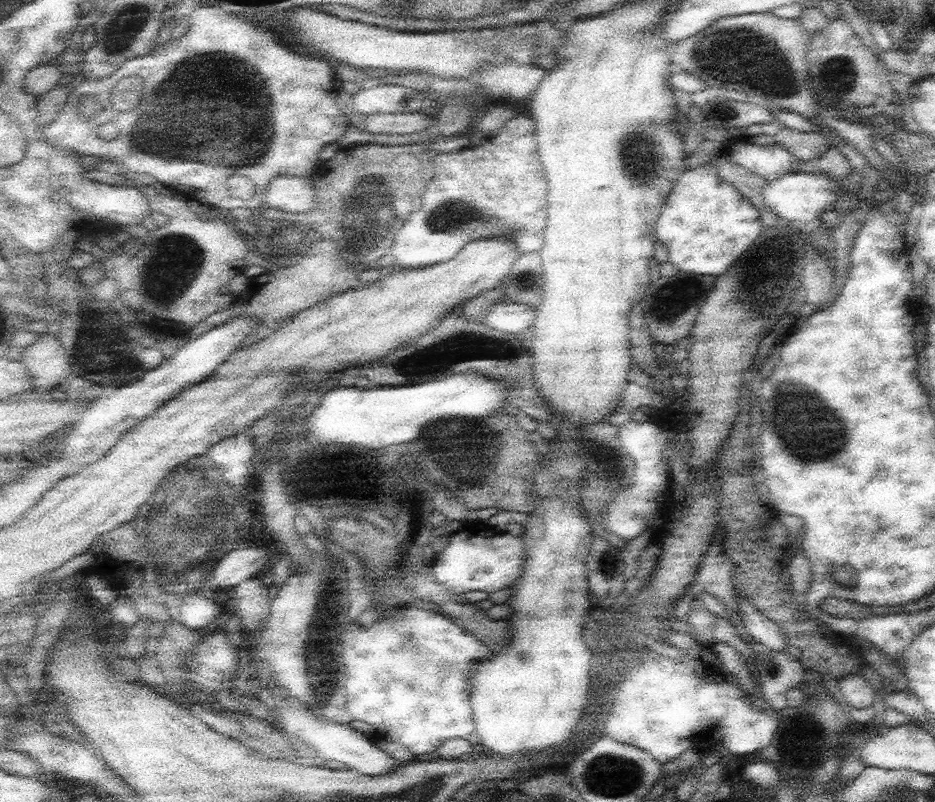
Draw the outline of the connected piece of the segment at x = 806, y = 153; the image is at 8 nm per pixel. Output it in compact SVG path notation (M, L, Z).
M782 128L775 142L787 148L800 161L819 162L822 155L833 145L830 137L820 132L800 132L794 128Z

